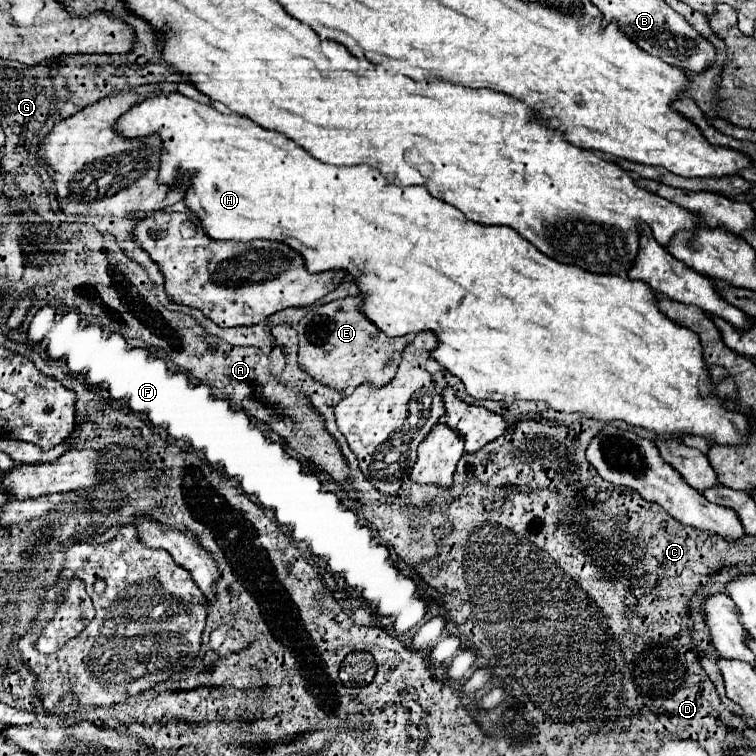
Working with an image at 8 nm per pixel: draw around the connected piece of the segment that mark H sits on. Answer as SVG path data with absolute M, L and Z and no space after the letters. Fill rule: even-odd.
M169 92L169 94L155 94L155 96L149 96L145 98L143 102L131 106L127 110L127 114L123 114L117 124L115 124L115 132L121 134L123 138L145 138L145 136L159 136L161 138L161 144L163 144L163 152L161 152L161 162L159 162L159 184L165 184L165 186L175 186L177 184L177 178L179 176L189 176L189 186L185 190L185 198L183 202L187 204L187 208L201 220L201 226L205 230L205 234L211 238L211 240L277 240L277 242L283 242L287 246L291 246L293 250L297 250L301 256L303 256L303 262L305 262L305 268L313 274L317 272L327 272L327 270L345 270L347 274L351 274L355 278L355 284L359 288L359 296L363 298L361 302L361 312L367 314L367 318L371 322L375 322L375 326L379 326L381 332L385 332L387 336L409 336L409 334L417 334L417 332L433 332L437 336L437 348L431 352L431 356L445 368L449 370L453 376L457 376L463 386L467 388L467 392L477 398L477 400L485 400L485 398L493 398L497 396L497 400L503 400L503 402L513 402L513 400L543 400L543 402L549 402L553 410L559 410L559 412L579 412L579 414L585 414L589 418L595 418L595 420L603 420L603 422L609 422L609 420L623 420L631 426L641 426L641 428L647 428L655 434L677 434L677 436L683 436L683 434L695 434L695 436L701 436L709 442L719 442L719 444L729 444L733 446L735 442L743 442L743 438L747 438L747 418L743 418L743 414L735 414L731 410L727 410L723 406L723 400L715 398L711 394L711 382L709 382L709 374L707 374L707 368L705 368L705 362L703 362L703 354L701 354L701 346L699 346L699 338L695 338L695 334L691 334L691 330L683 330L683 326L671 326L671 322L667 322L667 318L663 318L663 314L659 314L659 310L655 310L655 296L653 296L653 290L645 284L645 282L639 282L639 280L629 280L629 278L621 278L621 276L611 276L611 274L591 274L587 270L579 270L577 266L563 266L551 258L547 258L545 254L539 254L539 250L535 250L535 246L531 246L531 242L523 242L523 238L519 238L519 234L515 234L513 230L507 230L505 226L483 226L483 224L475 224L467 218L463 218L463 214L459 210L455 210L453 206L447 206L447 202L443 200L437 200L437 198L431 198L427 194L427 190L423 190L421 186L409 186L409 188L401 188L401 186L395 186L391 182L391 176L383 176L379 170L367 166L367 164L359 164L355 168L335 168L335 166L329 166L329 164L323 164L319 160L315 160L309 152L305 152L301 146L297 146L293 140L289 140L287 136L283 136L281 132L269 132L265 128L261 128L259 124L251 122L249 118L235 118L235 116L227 116L227 114L221 114L217 112L213 106L207 106L207 104L201 104L197 100L191 100L179 92Z

